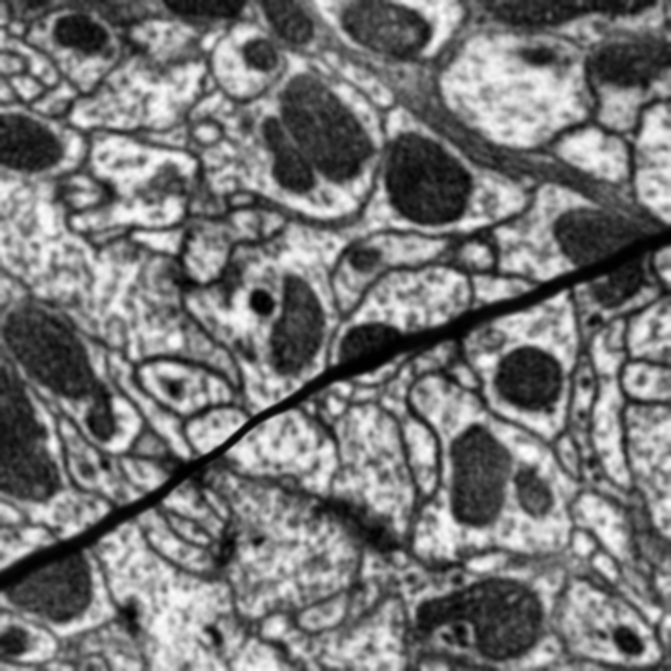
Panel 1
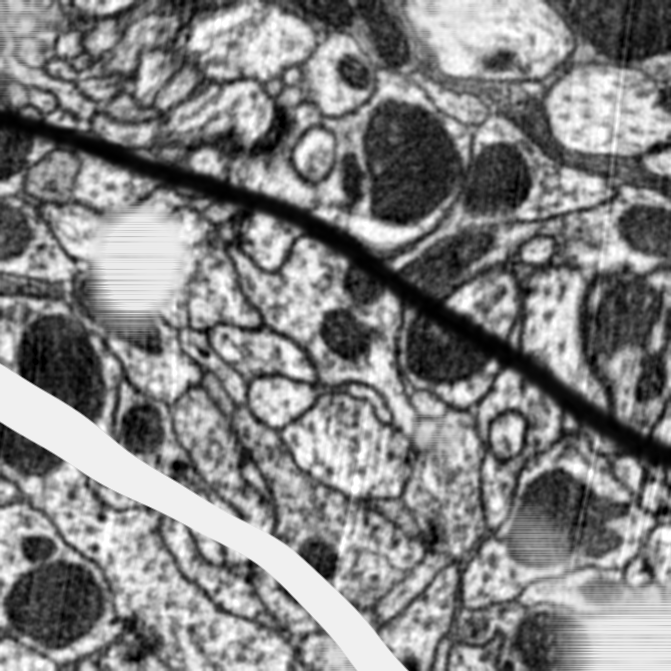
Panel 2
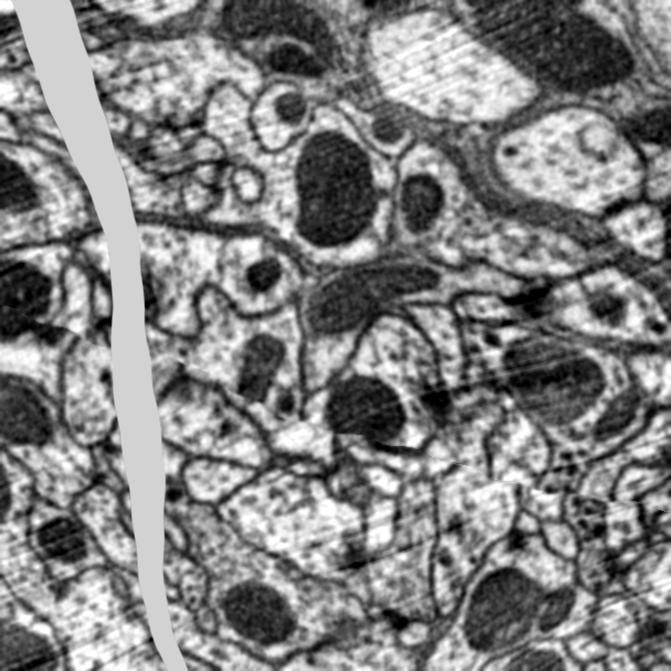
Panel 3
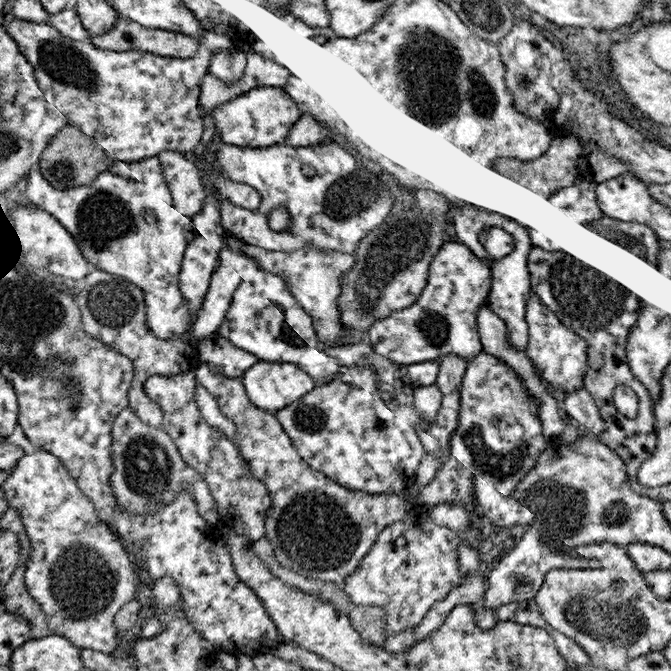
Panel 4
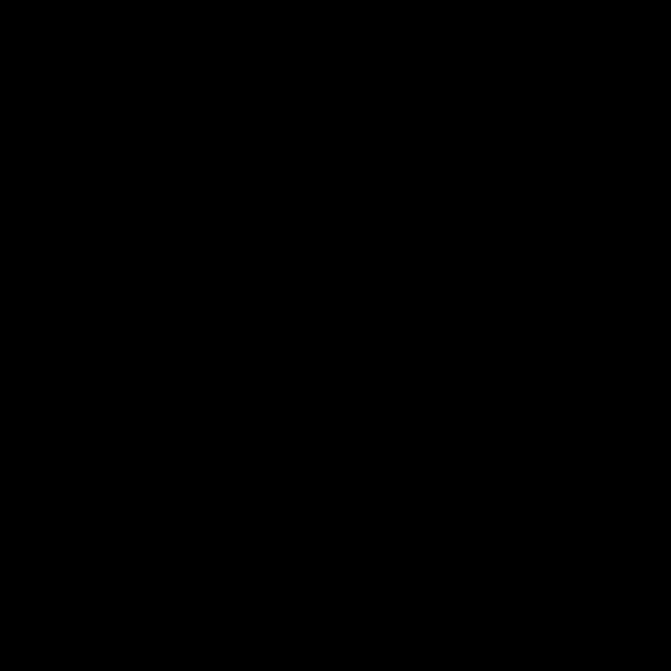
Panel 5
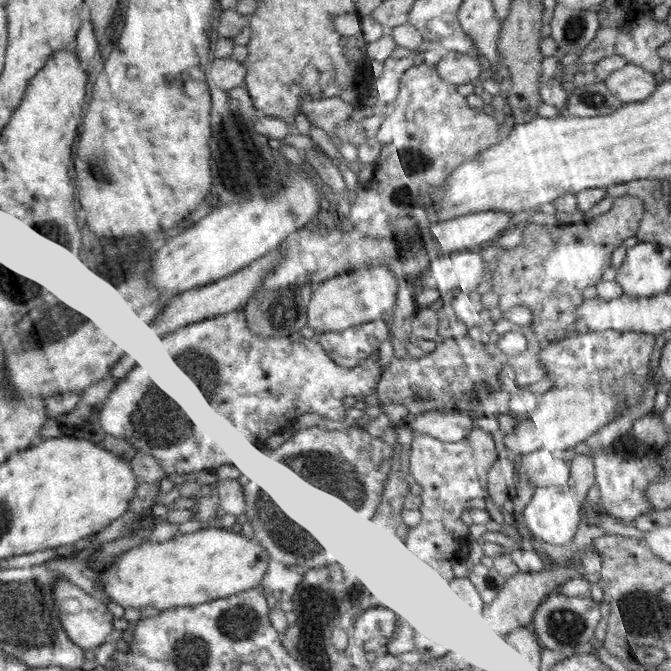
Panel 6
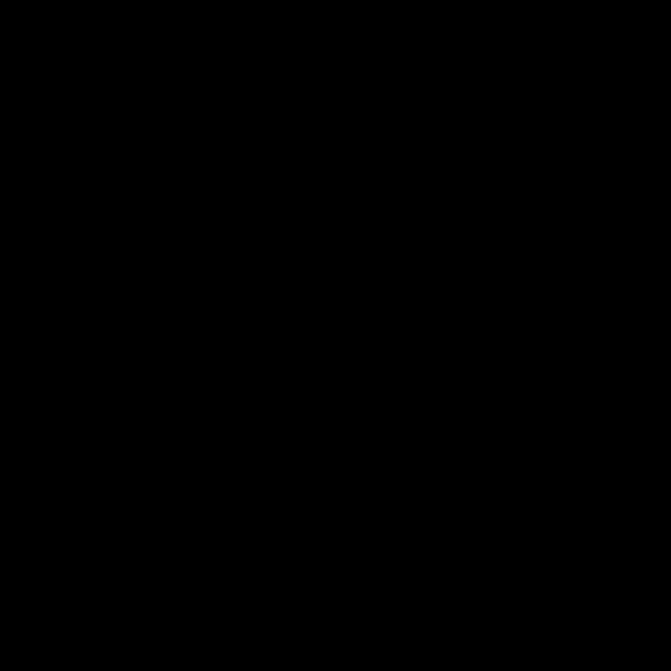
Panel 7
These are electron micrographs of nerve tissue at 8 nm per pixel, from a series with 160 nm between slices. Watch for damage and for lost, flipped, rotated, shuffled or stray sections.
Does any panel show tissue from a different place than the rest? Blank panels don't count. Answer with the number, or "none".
6

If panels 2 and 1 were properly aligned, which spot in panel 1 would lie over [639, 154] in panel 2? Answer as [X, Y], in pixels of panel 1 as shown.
[582, 147]

